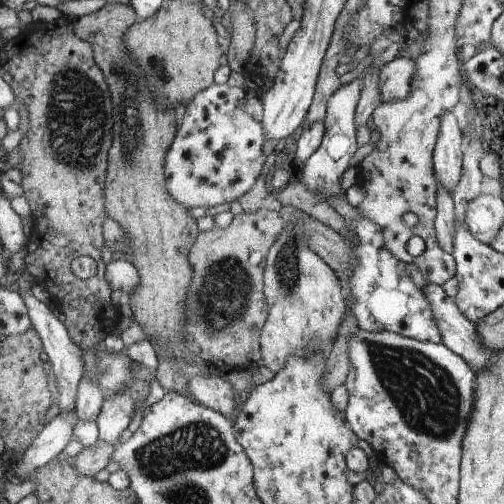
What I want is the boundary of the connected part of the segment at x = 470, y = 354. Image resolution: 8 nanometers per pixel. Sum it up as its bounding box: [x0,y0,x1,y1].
[421,284,497,370]

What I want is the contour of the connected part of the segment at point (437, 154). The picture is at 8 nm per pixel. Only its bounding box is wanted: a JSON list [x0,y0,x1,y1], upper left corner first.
[432,112,461,195]

